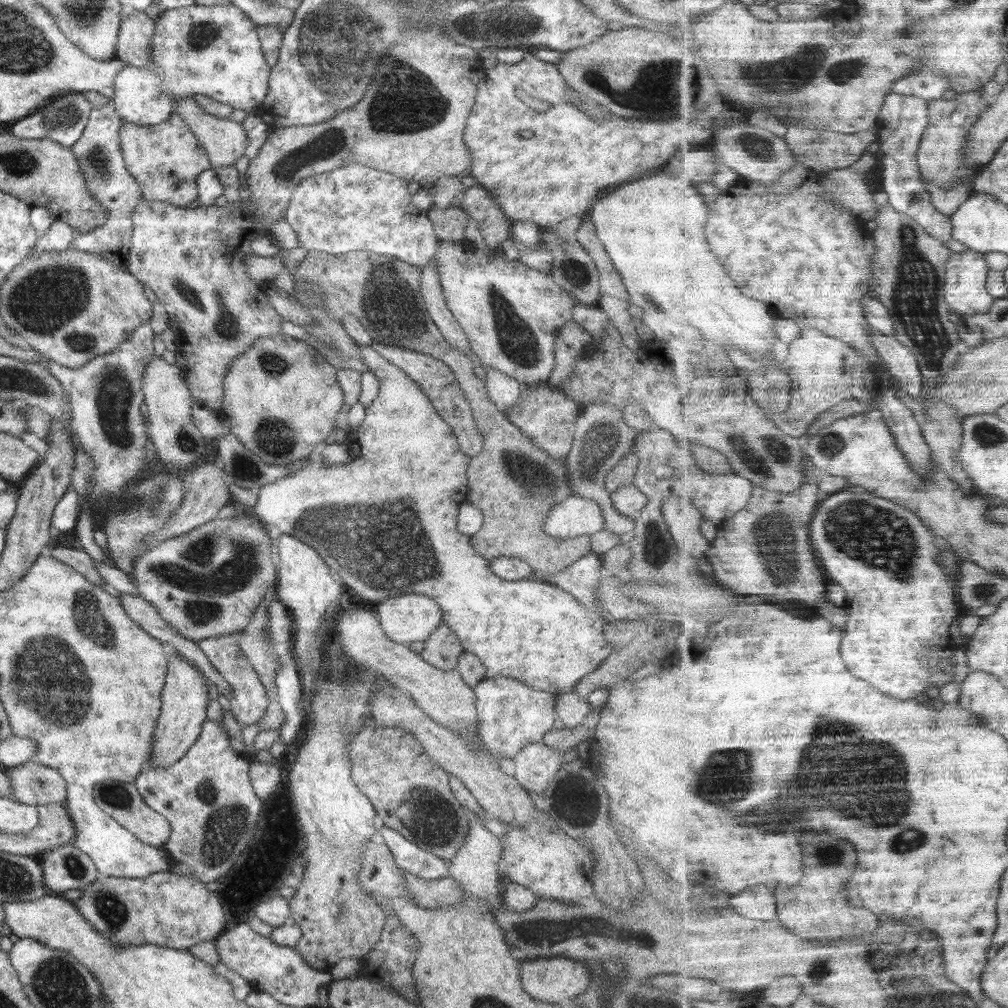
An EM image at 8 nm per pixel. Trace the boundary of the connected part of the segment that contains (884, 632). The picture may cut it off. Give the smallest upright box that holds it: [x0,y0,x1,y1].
[812,489,962,698]

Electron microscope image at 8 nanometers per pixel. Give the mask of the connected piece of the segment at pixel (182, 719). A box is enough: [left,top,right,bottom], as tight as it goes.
[148,655,208,768]

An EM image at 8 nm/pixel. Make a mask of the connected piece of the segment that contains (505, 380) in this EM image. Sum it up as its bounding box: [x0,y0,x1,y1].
[483,368,523,414]

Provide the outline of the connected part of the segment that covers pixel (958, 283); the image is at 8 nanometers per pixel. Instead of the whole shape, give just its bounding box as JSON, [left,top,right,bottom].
[946,249,997,318]

